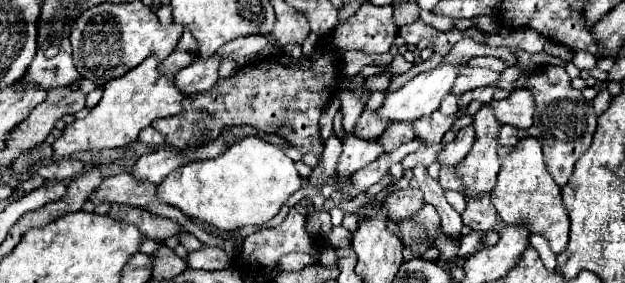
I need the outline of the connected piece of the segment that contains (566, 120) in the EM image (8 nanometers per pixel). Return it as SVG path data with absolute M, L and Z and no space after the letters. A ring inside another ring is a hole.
M549 64L538 67L542 67L542 69L532 73L526 83L526 87L532 89L532 93L536 97L534 125L526 131L520 131L514 127L504 127L500 131L500 145L514 145L514 141L518 141L522 137L530 137L530 135L540 139L542 149L544 149L546 167L548 167L552 179L556 181L556 185L564 187L568 177L572 175L574 163L592 143L592 137L596 131L596 113L594 113L592 103L584 99L582 91L578 91L570 85L570 77L564 68Z

